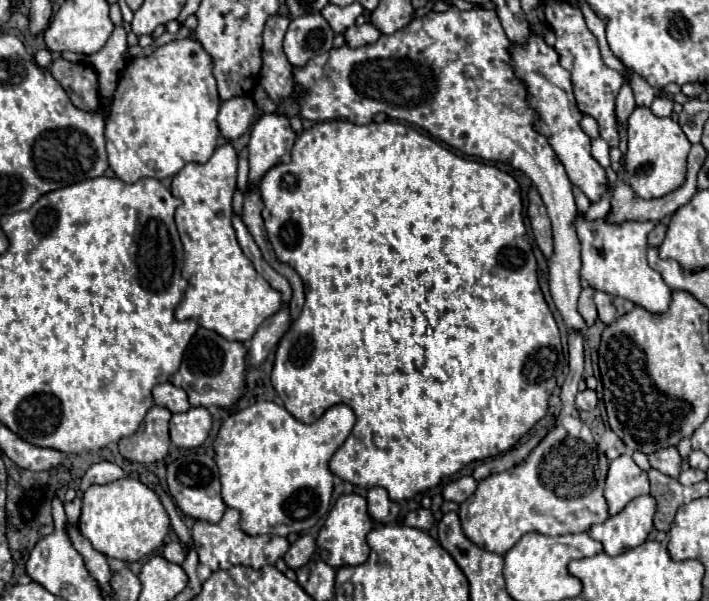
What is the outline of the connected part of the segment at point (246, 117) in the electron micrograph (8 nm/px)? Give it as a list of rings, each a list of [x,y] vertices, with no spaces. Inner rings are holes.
[[[235,96],[221,102],[217,124],[227,140],[235,140],[251,128],[255,116],[255,102],[251,96]]]

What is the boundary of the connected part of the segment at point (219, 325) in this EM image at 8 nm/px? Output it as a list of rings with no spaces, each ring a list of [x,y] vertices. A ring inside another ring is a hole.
[[[227,142],[215,150],[215,154],[205,164],[187,164],[181,172],[175,174],[171,182],[171,194],[181,200],[181,206],[175,210],[175,222],[181,234],[181,242],[185,248],[185,264],[183,278],[189,282],[183,302],[175,308],[177,320],[197,320],[199,326],[219,332],[227,340],[251,340],[257,328],[265,318],[275,314],[281,308],[281,294],[271,288],[271,284],[253,268],[251,260],[243,254],[237,244],[235,228],[231,224],[233,216],[233,194],[237,188],[237,152]]]

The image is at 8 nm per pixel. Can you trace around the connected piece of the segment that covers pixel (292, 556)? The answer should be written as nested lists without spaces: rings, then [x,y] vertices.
[[[303,534],[295,544],[291,544],[289,552],[285,554],[285,562],[289,568],[297,570],[309,562],[313,552],[315,552],[315,538],[311,538],[309,534]]]

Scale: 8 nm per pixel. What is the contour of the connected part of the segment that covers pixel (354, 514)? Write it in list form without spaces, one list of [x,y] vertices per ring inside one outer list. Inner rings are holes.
[[[343,494],[337,498],[335,506],[331,508],[319,536],[317,536],[317,554],[323,562],[331,564],[333,568],[341,566],[357,566],[363,564],[371,552],[367,544],[367,534],[375,528],[375,520],[367,516],[367,500],[359,494]]]

